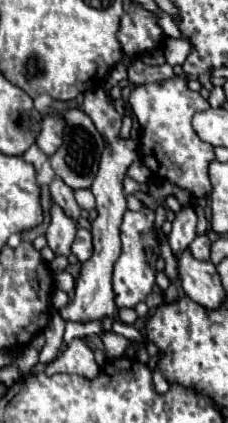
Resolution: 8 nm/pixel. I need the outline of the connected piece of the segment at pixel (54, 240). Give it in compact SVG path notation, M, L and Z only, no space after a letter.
M53 205L51 209L51 225L47 229L47 245L55 255L69 255L71 245L75 241L77 225L63 213L59 205Z

